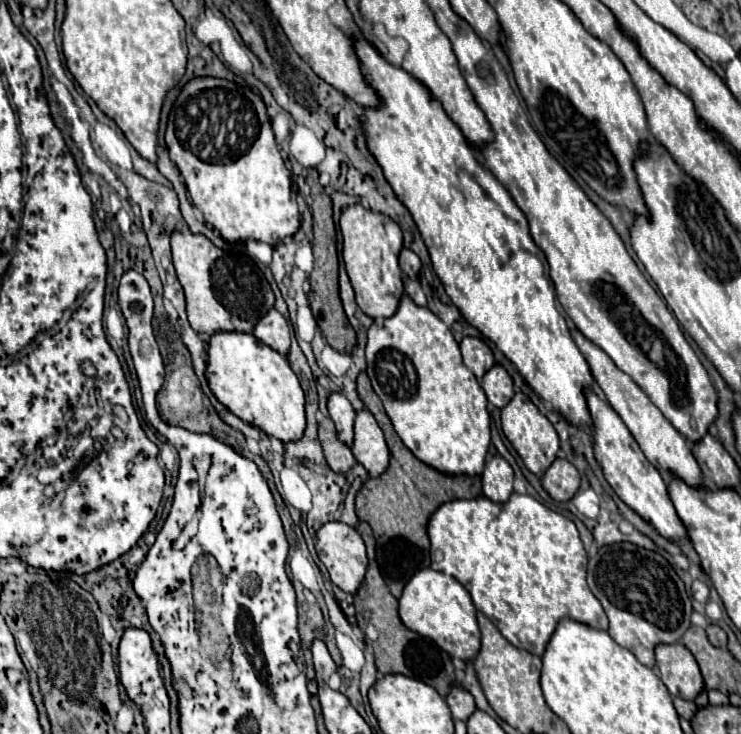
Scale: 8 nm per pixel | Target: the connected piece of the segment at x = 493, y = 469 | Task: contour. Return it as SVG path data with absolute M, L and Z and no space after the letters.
M495 455L491 461L485 463L483 475L481 475L483 495L495 503L505 503L509 495L513 493L513 469L511 465L501 457Z

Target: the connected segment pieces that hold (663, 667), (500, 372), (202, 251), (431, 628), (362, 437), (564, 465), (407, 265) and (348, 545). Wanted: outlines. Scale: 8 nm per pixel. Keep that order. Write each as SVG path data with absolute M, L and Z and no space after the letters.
M681 643L657 645L655 661L661 675L661 681L671 695L693 701L695 695L703 689L703 679L691 651Z
M493 365L485 373L481 387L483 387L489 403L493 403L499 409L505 407L513 397L513 379L501 365Z
M173 231L171 235L173 265L177 279L185 291L187 317L197 333L213 335L215 331L245 331L251 333L253 325L263 313L273 307L275 297L261 269L243 253L229 253L215 247L201 233Z
M421 569L417 571L399 597L399 617L415 633L435 641L451 657L473 659L481 647L481 633L477 627L475 605L467 589L453 577L447 577L441 571Z
M369 409L359 411L355 417L355 439L351 451L371 477L379 477L389 465L389 449L387 443L383 443L383 431Z
M555 459L541 483L555 501L569 501L579 489L579 471L567 459Z
M403 249L403 251L399 253L399 265L401 265L401 271L403 271L407 277L419 275L421 261L419 261L419 257L417 257L411 249Z
M329 521L329 523L321 525L321 529L315 535L315 551L321 559L321 563L327 567L331 581L345 593L355 593L367 571L367 553L365 553L361 535L353 527L341 523L341 521Z

